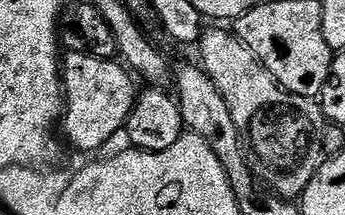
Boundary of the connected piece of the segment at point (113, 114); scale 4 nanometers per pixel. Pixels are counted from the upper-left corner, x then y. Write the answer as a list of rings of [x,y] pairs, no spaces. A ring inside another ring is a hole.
[[[73,52],[62,58],[61,93],[65,104],[61,109],[61,133],[67,136],[73,148],[91,153],[126,126],[135,106],[135,84],[136,78],[118,60]]]

